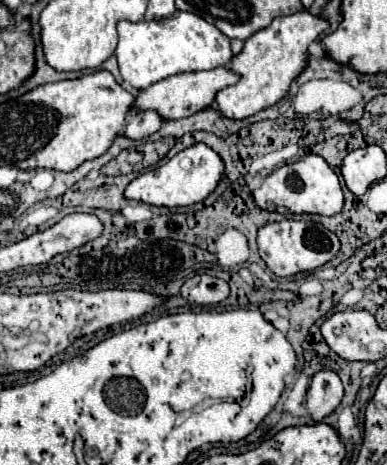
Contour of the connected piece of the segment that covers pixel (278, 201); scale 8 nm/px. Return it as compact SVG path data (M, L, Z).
M308 153L306 157L298 159L296 163L282 165L280 169L272 171L262 187L252 191L254 201L260 209L270 209L278 213L318 213L318 215L336 215L342 211L344 193L338 181L338 175L332 167L316 153Z

